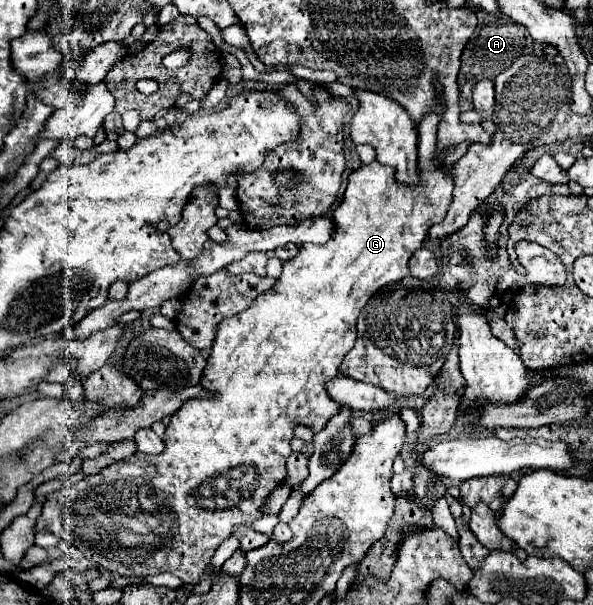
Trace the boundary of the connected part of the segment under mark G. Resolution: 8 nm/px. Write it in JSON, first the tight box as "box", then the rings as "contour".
{"box":[35,83,453,585],"contour":[[[437,83],[435,87],[437,87],[437,105],[431,111],[427,111],[421,117],[421,121],[417,121],[417,133],[419,133],[419,139],[417,139],[419,183],[415,187],[401,185],[395,179],[395,169],[393,167],[385,167],[379,161],[371,161],[369,165],[361,165],[359,169],[355,169],[349,175],[349,183],[347,183],[343,201],[333,211],[333,217],[331,217],[333,223],[335,223],[333,237],[325,245],[311,245],[311,243],[301,245],[297,257],[283,265],[283,273],[277,279],[277,283],[273,285],[273,289],[261,293],[253,301],[253,305],[249,309],[245,309],[245,311],[225,319],[217,327],[217,335],[215,335],[215,341],[213,341],[213,347],[211,347],[211,355],[207,357],[207,367],[205,367],[203,377],[201,377],[201,385],[205,389],[215,391],[217,397],[185,401],[181,405],[181,409],[177,409],[171,415],[171,423],[167,425],[167,431],[165,431],[165,445],[167,447],[165,447],[165,451],[161,455],[135,453],[131,459],[121,461],[121,463],[113,463],[113,465],[101,469],[97,475],[85,477],[77,485],[69,485],[69,487],[63,487],[63,489],[55,491],[55,493],[49,493],[47,501],[43,503],[43,513],[37,519],[37,523],[35,523],[35,531],[37,533],[55,533],[57,537],[69,539],[71,543],[75,543],[85,553],[85,557],[97,561],[101,565],[101,569],[105,569],[105,571],[121,573],[121,575],[153,575],[153,573],[165,573],[167,571],[167,573],[173,573],[175,577],[179,577],[181,581],[193,585],[193,583],[197,583],[205,575],[205,567],[209,565],[215,549],[219,547],[219,543],[223,539],[227,539],[231,535],[231,529],[235,525],[251,525],[255,519],[261,517],[261,505],[263,505],[265,497],[275,487],[279,487],[279,483],[287,475],[285,463],[287,463],[287,457],[291,455],[289,441],[293,439],[293,423],[301,423],[301,425],[305,425],[305,427],[309,427],[313,431],[321,431],[327,425],[329,417],[337,415],[339,409],[341,409],[339,403],[333,403],[333,399],[327,395],[325,383],[337,375],[337,369],[339,369],[343,357],[355,345],[355,337],[357,337],[355,323],[357,323],[359,311],[363,309],[363,305],[367,305],[369,297],[377,289],[381,289],[387,283],[395,283],[395,281],[399,281],[399,279],[409,275],[407,261],[411,259],[411,255],[417,249],[423,247],[423,241],[425,241],[427,231],[431,229],[431,225],[435,225],[437,221],[441,221],[441,217],[445,217],[445,209],[449,207],[449,197],[451,197],[451,191],[453,191],[453,177],[449,177],[449,167],[443,165],[443,161],[441,161],[441,157],[437,153],[437,127],[439,127],[439,123],[443,119],[443,113],[447,109],[447,105],[445,105],[445,99],[441,97],[441,85]]]}

